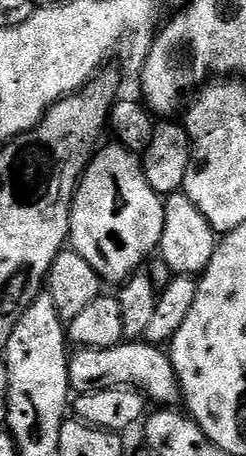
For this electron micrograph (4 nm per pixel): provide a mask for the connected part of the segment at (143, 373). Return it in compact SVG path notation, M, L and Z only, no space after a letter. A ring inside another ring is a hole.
M124 342L112 348L81 348L68 359L67 365L71 387L79 394L126 386L142 392L148 401L156 400L159 406L175 406L181 400L179 379L170 355L162 347L148 342Z

